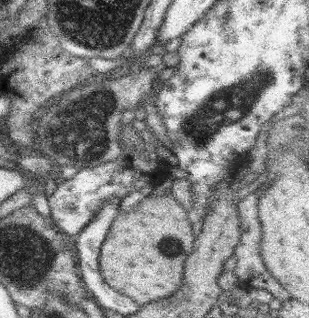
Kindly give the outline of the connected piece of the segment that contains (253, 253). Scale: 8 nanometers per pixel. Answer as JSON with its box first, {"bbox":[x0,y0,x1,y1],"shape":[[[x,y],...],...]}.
{"bbox":[233,184,292,301],"shape":[[[264,184],[260,190],[249,194],[238,202],[238,215],[240,220],[241,236],[237,246],[234,248],[234,254],[236,256],[236,267],[233,270],[233,274],[240,280],[243,292],[253,291],[256,288],[263,288],[268,290],[274,296],[281,301],[289,300],[292,296],[281,286],[278,280],[273,278],[273,275],[267,270],[265,263],[263,262],[260,253],[260,242],[262,239],[261,223],[258,217],[258,200],[263,196]]]}

